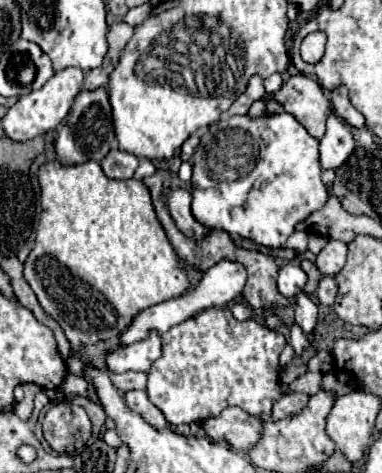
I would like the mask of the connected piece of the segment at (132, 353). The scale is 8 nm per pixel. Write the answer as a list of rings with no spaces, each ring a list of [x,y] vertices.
[[[154,332],[154,336],[140,340],[138,344],[130,344],[126,348],[116,348],[108,354],[106,366],[110,372],[148,372],[150,366],[162,356],[160,350],[160,336]]]

